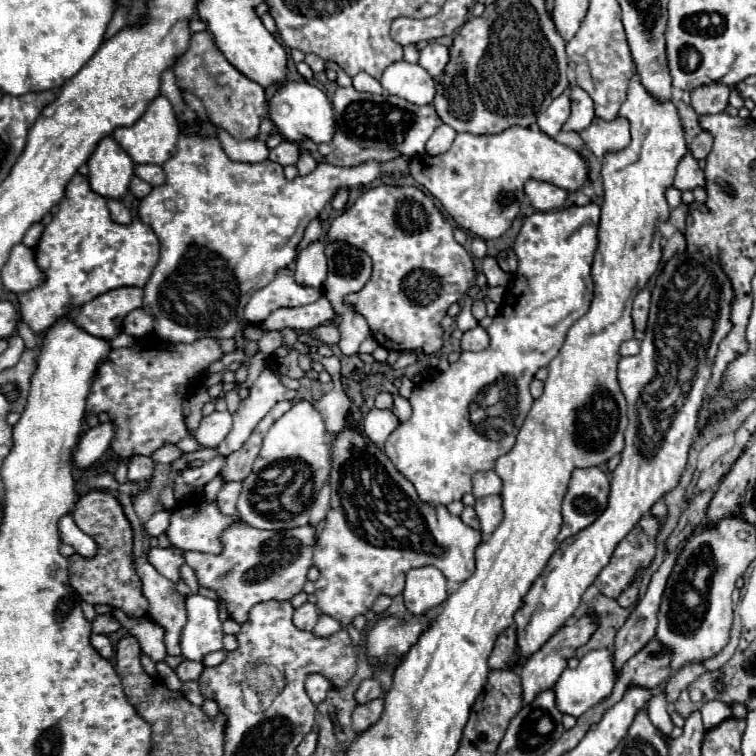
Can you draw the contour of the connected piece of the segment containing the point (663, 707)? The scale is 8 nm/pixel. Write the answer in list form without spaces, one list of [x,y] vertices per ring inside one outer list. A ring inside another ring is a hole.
[[[660,687],[658,691],[654,691],[652,699],[648,701],[648,715],[650,715],[650,721],[666,735],[666,741],[670,743],[672,737],[672,721],[670,721],[670,715],[668,715],[668,701],[666,701],[666,693],[664,689]]]

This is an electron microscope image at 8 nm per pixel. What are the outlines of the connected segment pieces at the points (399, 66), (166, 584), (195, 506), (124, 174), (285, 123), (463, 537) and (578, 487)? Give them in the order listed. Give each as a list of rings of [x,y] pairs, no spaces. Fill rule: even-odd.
[[[398,61],[384,71],[380,83],[390,95],[402,97],[416,105],[426,105],[434,99],[436,79],[430,77],[430,73],[426,73],[420,65]]]
[[[148,559],[136,561],[136,571],[142,579],[142,591],[146,599],[150,601],[148,615],[166,629],[164,643],[166,643],[168,655],[180,657],[182,653],[178,647],[178,639],[186,623],[184,597],[176,591],[176,585],[170,579],[166,579],[154,569],[154,565]]]
[[[200,499],[200,503],[180,503],[172,513],[170,513],[170,527],[166,531],[172,547],[180,551],[200,551],[200,553],[222,553],[222,531],[226,531],[230,525],[240,523],[234,515],[226,517],[216,501],[206,501]]]
[[[106,135],[90,155],[88,169],[90,169],[88,175],[90,187],[98,195],[120,199],[126,193],[128,183],[134,175],[134,161],[114,141],[114,137]]]
[[[306,81],[282,85],[268,103],[268,117],[280,129],[282,137],[288,141],[302,143],[306,139],[310,139],[314,143],[330,143],[336,133],[334,107],[330,105],[330,99],[326,97],[326,93],[322,89],[318,89],[316,85],[310,85]]]
[[[354,427],[344,429],[344,431],[338,433],[336,439],[334,439],[334,447],[332,447],[332,473],[330,473],[330,487],[332,487],[330,511],[328,511],[328,515],[326,515],[326,527],[322,529],[320,539],[318,539],[318,547],[316,547],[316,551],[314,551],[314,565],[320,569],[320,579],[316,581],[316,591],[314,591],[314,593],[316,593],[316,597],[318,597],[318,601],[316,601],[318,609],[320,609],[322,613],[334,617],[342,627],[348,627],[356,615],[366,613],[366,611],[372,607],[372,603],[374,603],[374,599],[376,599],[378,595],[384,593],[384,595],[394,597],[394,595],[402,593],[402,589],[404,589],[404,575],[406,575],[406,571],[408,571],[410,567],[422,567],[422,565],[434,565],[434,567],[438,567],[447,579],[448,594],[454,592],[464,581],[466,581],[466,577],[470,577],[470,573],[474,573],[474,549],[482,543],[482,535],[480,535],[480,531],[470,529],[468,525],[462,523],[460,517],[450,515],[448,509],[446,509],[444,505],[432,507],[432,505],[420,501],[418,495],[416,495],[414,485],[412,485],[412,483],[410,483],[402,473],[398,473],[398,471],[394,469],[394,465],[392,465],[390,459],[384,455],[384,451],[380,451],[380,449],[378,449],[378,447],[368,439],[368,437],[360,435]]]
[[[576,469],[572,473],[568,491],[562,501],[562,527],[556,537],[558,543],[572,537],[580,529],[594,523],[608,505],[610,477],[598,469]]]

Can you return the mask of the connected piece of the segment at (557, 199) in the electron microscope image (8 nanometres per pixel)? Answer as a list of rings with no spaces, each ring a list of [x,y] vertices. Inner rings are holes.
[[[528,181],[526,183],[526,195],[530,203],[538,211],[550,211],[550,209],[560,209],[568,197],[568,193],[556,185],[544,183],[544,181]]]

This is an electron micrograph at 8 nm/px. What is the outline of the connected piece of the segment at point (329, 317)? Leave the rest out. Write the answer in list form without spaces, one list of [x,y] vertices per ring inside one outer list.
[[[320,297],[318,301],[314,301],[310,305],[276,309],[262,323],[262,329],[264,331],[274,331],[274,329],[292,327],[296,331],[312,331],[318,325],[324,325],[326,321],[334,321],[334,309],[332,309],[332,305],[326,297]]]

